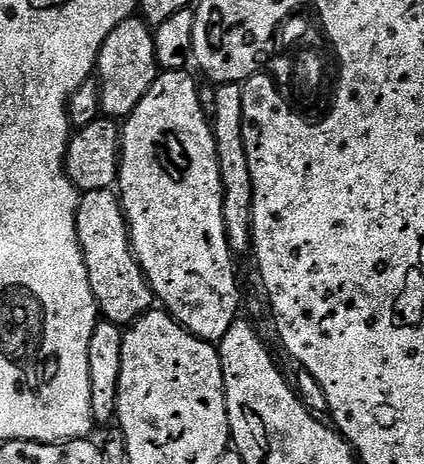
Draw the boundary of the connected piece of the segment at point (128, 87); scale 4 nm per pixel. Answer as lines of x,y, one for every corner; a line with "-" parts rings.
138,16
120,22
120,26
116,26
112,34
108,34
98,55
96,76
102,86
103,113
110,118
129,116
132,110
136,110
140,98
148,94
152,82
158,75
160,75
160,69
151,25

